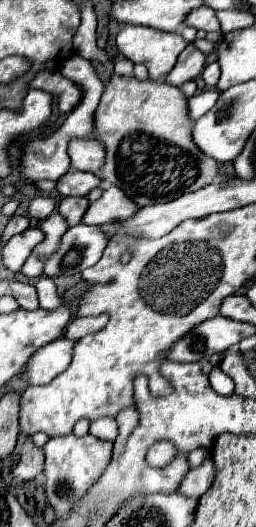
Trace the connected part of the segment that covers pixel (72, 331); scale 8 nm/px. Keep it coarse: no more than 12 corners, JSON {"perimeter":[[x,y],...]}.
{"perimeter":[[104,314],[74,318],[66,328],[66,338],[80,340],[108,324]]}

